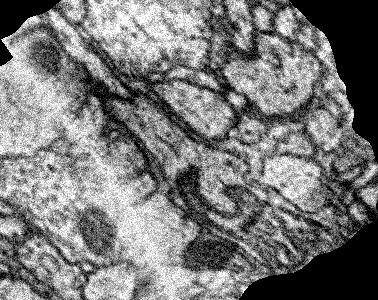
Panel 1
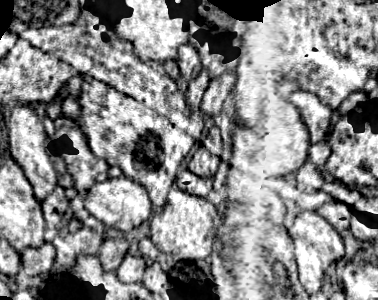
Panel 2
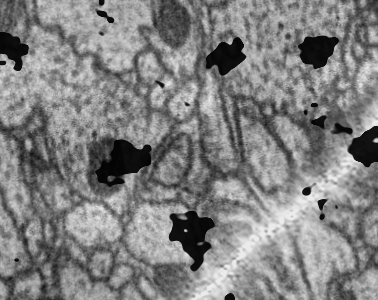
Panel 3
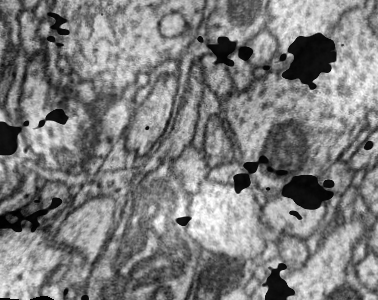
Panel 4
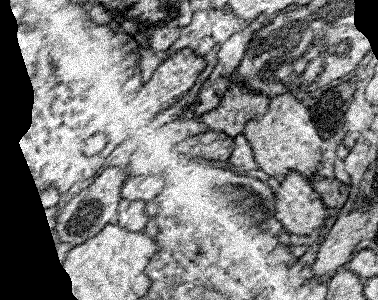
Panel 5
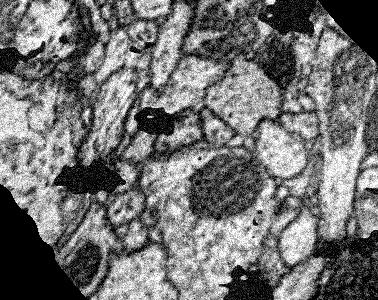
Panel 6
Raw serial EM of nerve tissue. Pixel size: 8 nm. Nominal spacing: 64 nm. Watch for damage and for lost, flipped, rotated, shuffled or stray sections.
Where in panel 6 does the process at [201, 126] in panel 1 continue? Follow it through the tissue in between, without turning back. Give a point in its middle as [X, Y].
[115, 96]

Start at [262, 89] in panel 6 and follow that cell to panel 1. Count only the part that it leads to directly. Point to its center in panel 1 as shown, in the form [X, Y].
[167, 232]

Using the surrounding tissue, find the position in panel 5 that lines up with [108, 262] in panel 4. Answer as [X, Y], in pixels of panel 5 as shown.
[304, 10]

